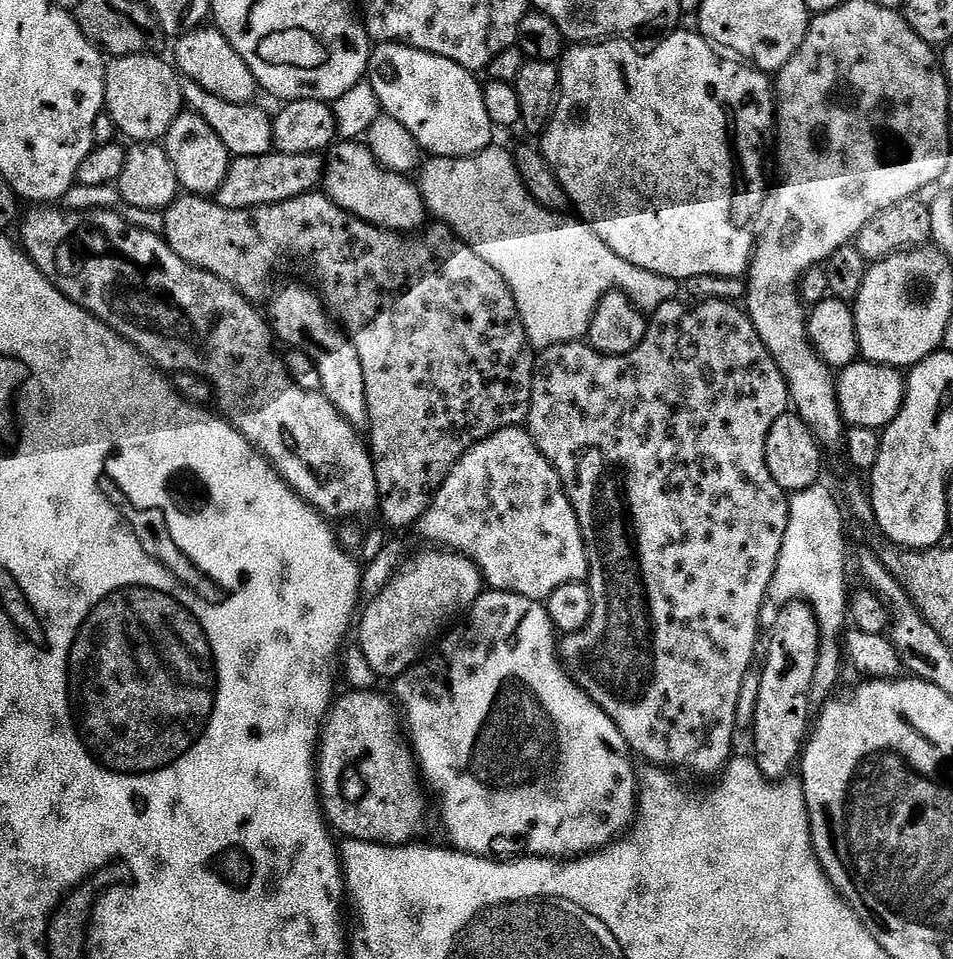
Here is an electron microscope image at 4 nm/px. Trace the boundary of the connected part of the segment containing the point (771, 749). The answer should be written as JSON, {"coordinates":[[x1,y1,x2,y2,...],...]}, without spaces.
{"coordinates":[[802,598,783,603,778,607,774,606,774,609,769,610,765,611,760,620,761,635,764,642,768,641,768,650,756,694,752,732,755,760,763,775,773,780,782,779,791,773,791,767,795,761,796,763,799,761,810,732,812,713,809,708,809,694,818,660,819,626,813,608]]}

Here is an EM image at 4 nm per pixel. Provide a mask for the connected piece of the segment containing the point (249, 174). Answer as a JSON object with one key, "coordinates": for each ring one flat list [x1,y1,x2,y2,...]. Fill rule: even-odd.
{"coordinates":[[275,150,266,155,237,156,229,161,222,186,214,194,215,203,224,209,246,209,280,204,315,191,324,179,326,160,321,153,286,154]]}

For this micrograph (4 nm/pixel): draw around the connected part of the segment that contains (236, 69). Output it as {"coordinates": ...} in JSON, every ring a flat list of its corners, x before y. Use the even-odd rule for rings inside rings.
{"coordinates":[[201,26,193,31,185,32,175,41,175,44,175,67,187,79,231,104,251,105,255,101,252,99,255,98,256,92,258,93,258,85,250,66,246,66,238,50,234,50,234,46,230,46,228,39,215,27]]}

